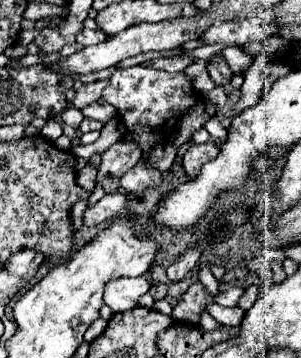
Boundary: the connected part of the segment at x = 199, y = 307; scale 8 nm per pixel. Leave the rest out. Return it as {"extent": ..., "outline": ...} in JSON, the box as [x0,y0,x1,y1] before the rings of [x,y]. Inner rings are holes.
{"extent":[171,282,213,324],"outline":[[[193,282],[187,292],[183,294],[181,302],[173,308],[171,316],[177,322],[187,322],[187,324],[199,324],[199,314],[203,312],[203,306],[211,304],[213,296],[205,290],[201,282]]]}

